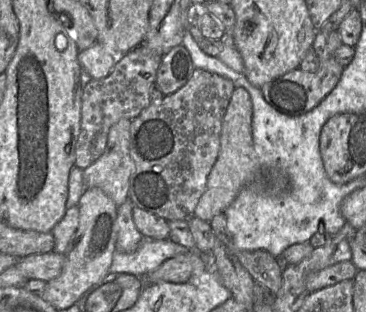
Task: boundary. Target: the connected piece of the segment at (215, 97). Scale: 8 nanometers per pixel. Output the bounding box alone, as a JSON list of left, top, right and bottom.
[128,69,235,221]

